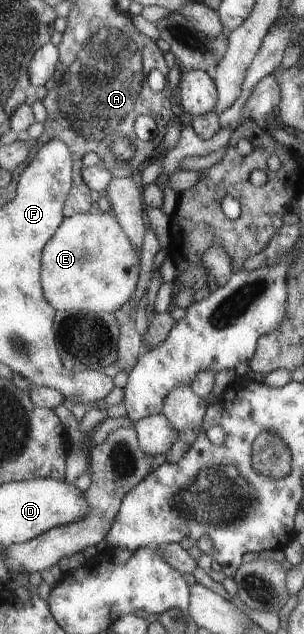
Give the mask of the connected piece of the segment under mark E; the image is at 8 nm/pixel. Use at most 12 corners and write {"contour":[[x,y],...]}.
{"contour":[[112,211],[66,216],[43,247],[58,310],[113,313],[139,253]]}

